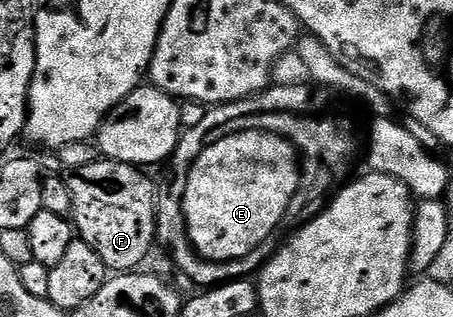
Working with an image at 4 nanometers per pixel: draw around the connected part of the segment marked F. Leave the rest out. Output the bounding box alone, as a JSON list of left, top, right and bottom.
[64,158,157,274]

